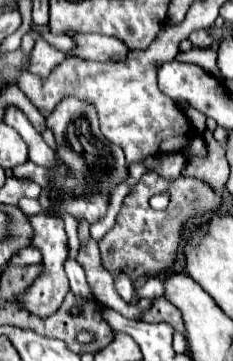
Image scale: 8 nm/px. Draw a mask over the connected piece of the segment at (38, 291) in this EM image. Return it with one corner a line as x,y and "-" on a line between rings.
34,214
34,216
28,216
28,220
32,224
32,246
38,248
40,254
42,254
42,262
40,262
42,272
32,286
28,286
24,292
20,292
16,296
16,302
22,308
26,308
26,312
30,312
34,316
40,316
40,318
46,318
62,306
66,294
70,292
68,282
66,282
66,272
64,272
64,262
68,258
68,236
66,236
62,218

